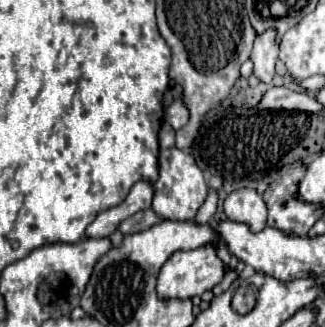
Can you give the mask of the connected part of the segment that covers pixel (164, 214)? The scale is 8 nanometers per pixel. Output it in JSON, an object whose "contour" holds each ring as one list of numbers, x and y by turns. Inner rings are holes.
{"contour":[[177,147,159,153,159,179,153,183,153,211,161,219,191,221,207,197,207,183,191,153]]}

